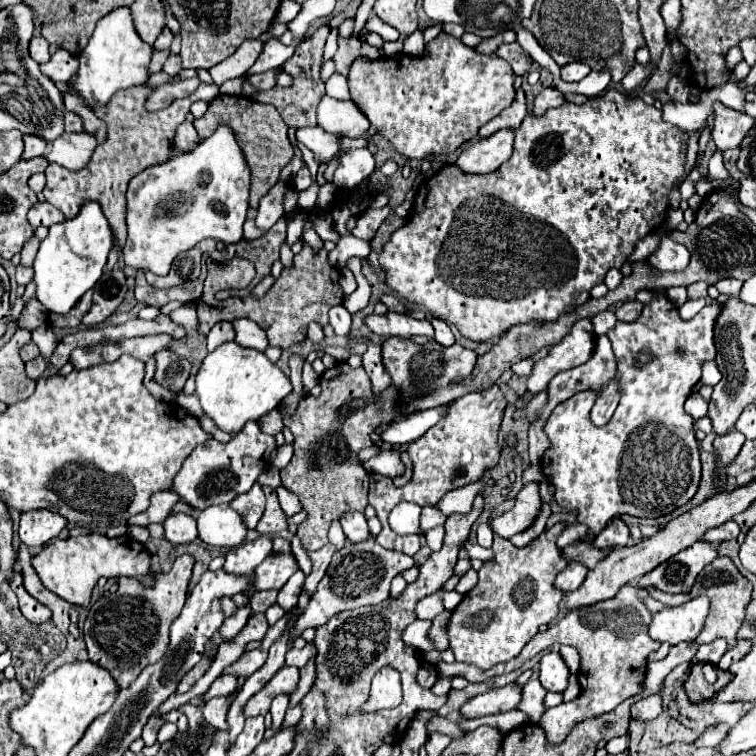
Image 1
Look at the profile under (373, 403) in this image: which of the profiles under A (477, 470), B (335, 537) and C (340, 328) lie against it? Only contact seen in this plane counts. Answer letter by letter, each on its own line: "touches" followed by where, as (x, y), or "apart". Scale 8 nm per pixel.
A: touches (368, 488)
B: touches (329, 528)
C: apart

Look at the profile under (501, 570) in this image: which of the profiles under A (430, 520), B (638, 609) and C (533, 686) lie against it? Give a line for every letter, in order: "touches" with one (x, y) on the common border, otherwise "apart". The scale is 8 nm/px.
A: apart
B: touches (497, 662)
C: apart

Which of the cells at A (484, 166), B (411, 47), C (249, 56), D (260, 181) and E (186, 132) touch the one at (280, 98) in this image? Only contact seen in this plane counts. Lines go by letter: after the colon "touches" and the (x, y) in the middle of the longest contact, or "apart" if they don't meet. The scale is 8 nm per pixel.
A: apart
B: apart
C: apart
D: touches (275, 107)
E: apart

